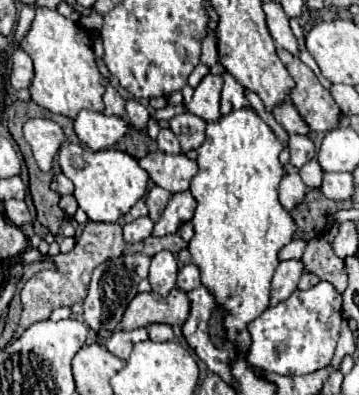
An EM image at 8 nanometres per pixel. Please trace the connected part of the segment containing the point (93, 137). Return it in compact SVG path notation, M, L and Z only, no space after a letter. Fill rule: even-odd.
M80 110L74 118L74 132L82 144L90 150L102 150L114 146L128 130L128 122L124 118L106 116L102 112Z

